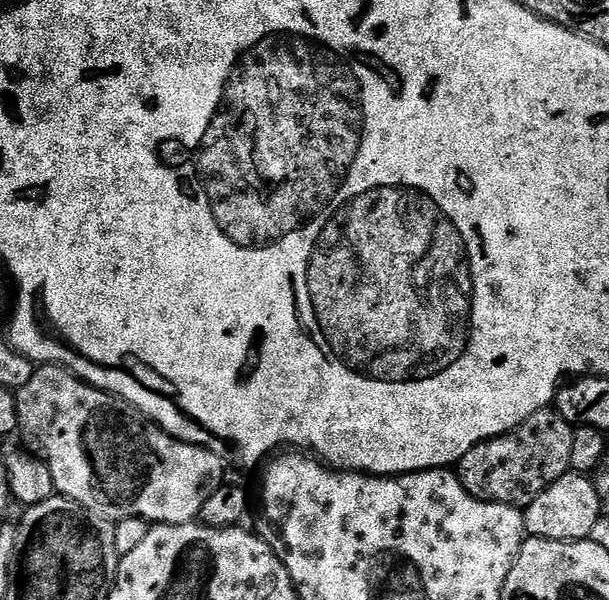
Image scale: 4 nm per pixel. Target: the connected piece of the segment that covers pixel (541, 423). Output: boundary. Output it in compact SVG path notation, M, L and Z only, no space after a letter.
M549 406L530 414L512 431L484 440L460 459L458 475L462 486L474 498L494 502L527 506L558 478L570 471L570 454L574 447L574 426L555 407Z

